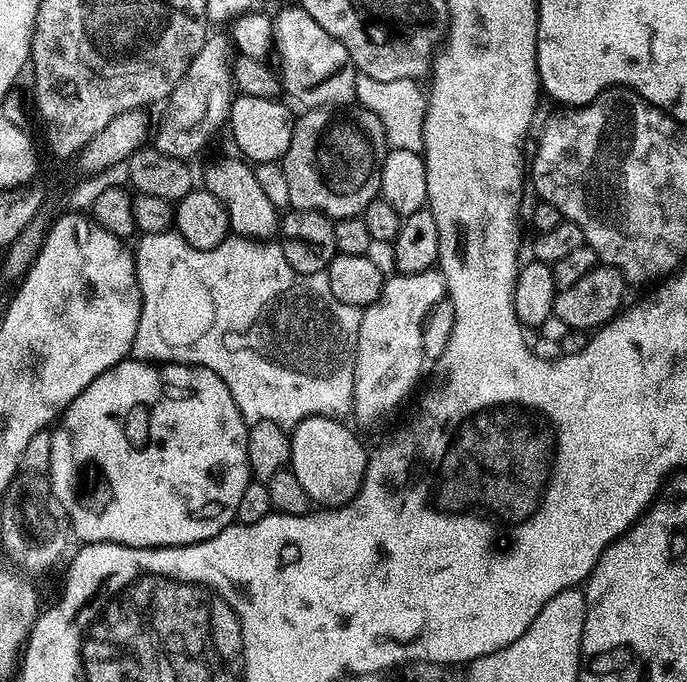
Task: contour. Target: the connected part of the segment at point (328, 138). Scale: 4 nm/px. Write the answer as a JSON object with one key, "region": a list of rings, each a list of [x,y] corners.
{"region":[[[321,106],[309,108],[305,116],[295,121],[290,146],[282,161],[286,182],[290,189],[292,208],[305,208],[321,212],[333,221],[347,216],[360,216],[370,202],[380,196],[380,179],[384,157],[389,151],[382,122],[376,114],[361,106]]]}

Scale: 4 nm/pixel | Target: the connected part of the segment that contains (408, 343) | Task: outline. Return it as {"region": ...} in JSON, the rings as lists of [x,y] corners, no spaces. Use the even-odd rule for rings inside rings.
{"region":[[[435,267],[416,274],[401,272],[389,275],[380,297],[361,311],[352,399],[355,419],[370,420],[396,407],[411,394],[420,371],[426,365],[422,350],[424,320],[432,307],[445,296],[444,274]]]}

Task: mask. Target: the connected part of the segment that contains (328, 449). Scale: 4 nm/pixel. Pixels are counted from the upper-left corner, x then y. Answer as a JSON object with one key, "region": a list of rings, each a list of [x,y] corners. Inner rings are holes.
{"region":[[[312,417],[291,429],[290,471],[302,485],[313,505],[341,508],[356,497],[364,481],[369,449],[347,428],[347,423],[331,417]]]}

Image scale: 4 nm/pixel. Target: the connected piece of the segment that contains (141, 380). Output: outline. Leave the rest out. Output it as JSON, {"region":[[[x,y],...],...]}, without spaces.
{"region":[[[125,358],[121,360],[120,363],[115,364],[110,370],[98,374],[98,378],[94,378],[94,382],[90,382],[90,386],[86,386],[86,390],[82,390],[82,394],[78,394],[78,398],[74,398],[70,402],[70,406],[59,417],[55,427],[51,429],[52,453],[50,454],[50,466],[48,467],[47,475],[52,481],[52,489],[58,498],[58,502],[62,502],[62,506],[66,506],[66,514],[72,523],[72,535],[77,541],[80,540],[80,542],[84,544],[125,544],[131,548],[178,548],[181,544],[200,544],[204,540],[214,539],[220,531],[227,528],[228,525],[233,523],[236,519],[238,502],[241,500],[242,493],[246,490],[246,486],[250,483],[250,473],[248,471],[249,427],[249,424],[242,418],[242,414],[238,410],[238,406],[226,386],[226,382],[222,378],[218,378],[218,374],[214,374],[214,370],[198,368],[191,364],[164,364],[163,366],[157,366],[152,362],[145,362],[135,358]]]}

